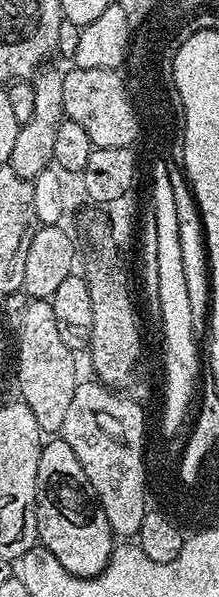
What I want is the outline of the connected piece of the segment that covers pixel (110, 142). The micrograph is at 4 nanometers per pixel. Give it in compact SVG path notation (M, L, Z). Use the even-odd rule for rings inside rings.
M68 67L63 72L63 114L66 119L77 122L89 133L89 142L95 148L131 148L140 136L135 127L130 104L121 89L121 78L110 70L87 70Z

